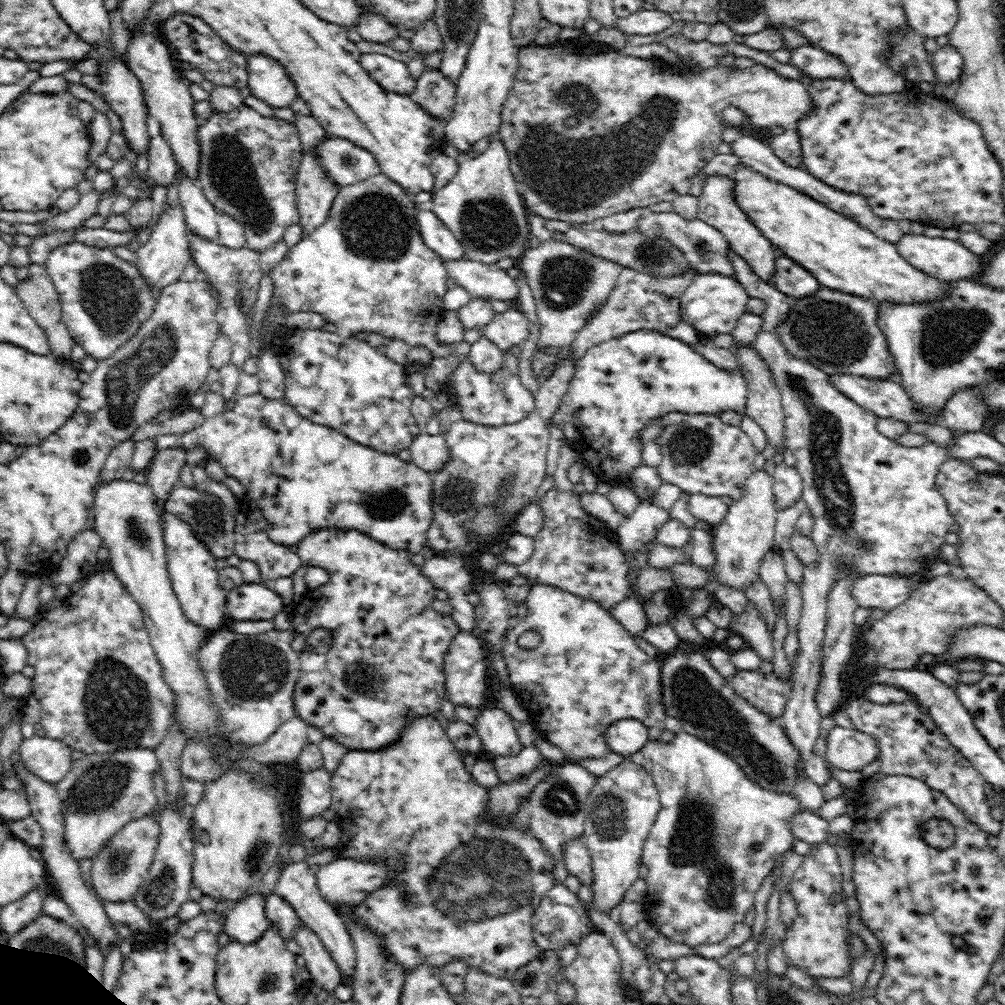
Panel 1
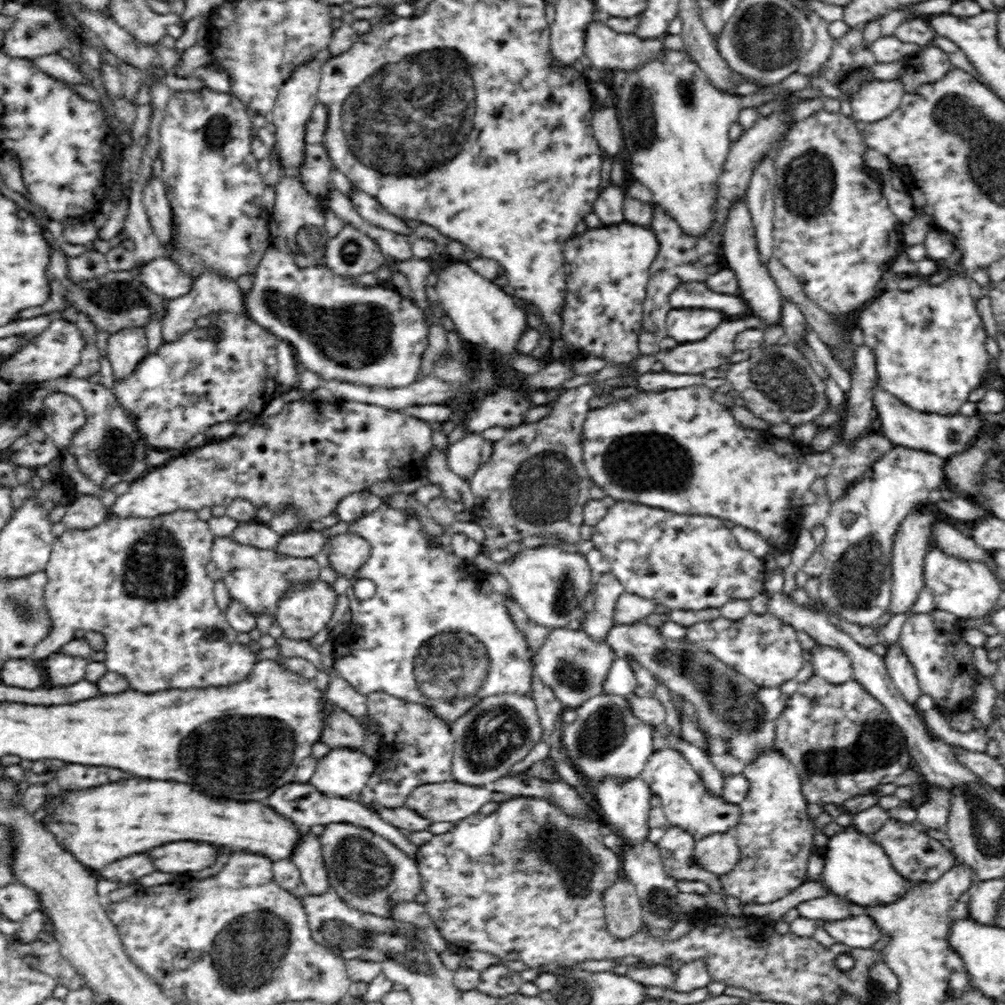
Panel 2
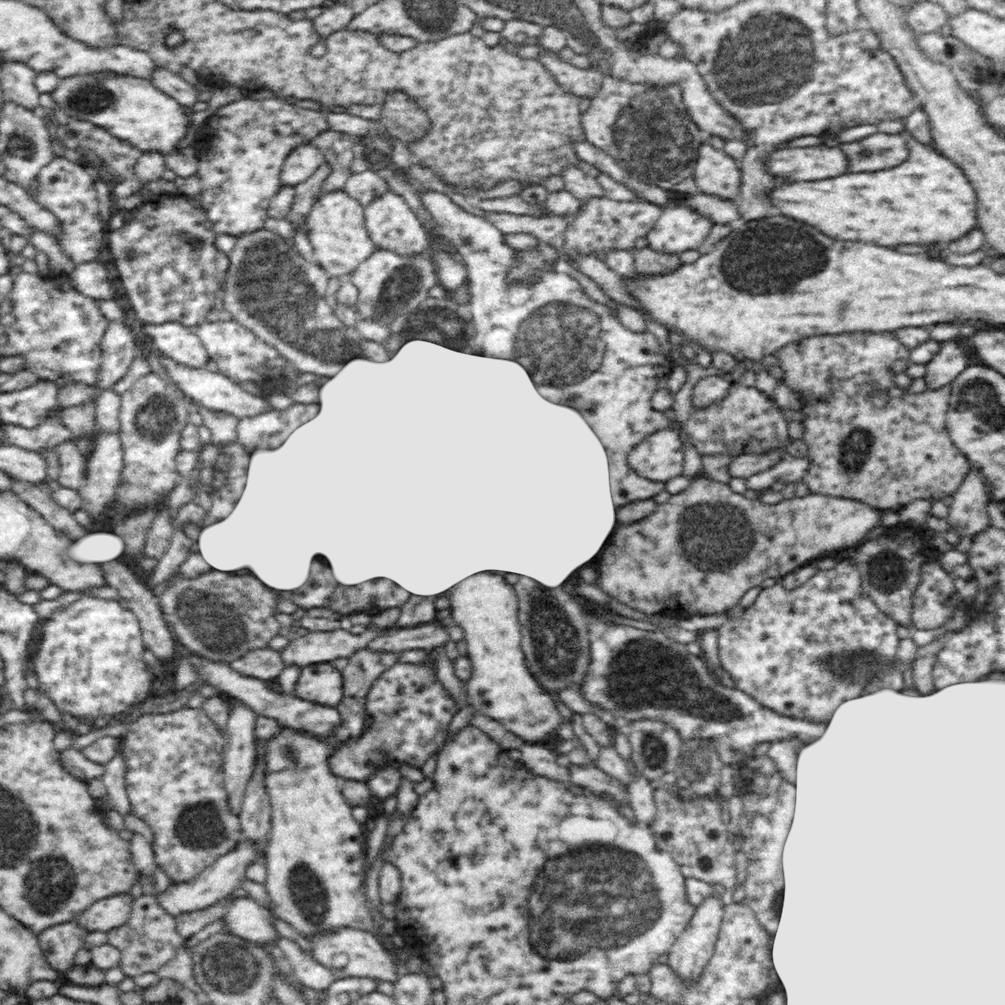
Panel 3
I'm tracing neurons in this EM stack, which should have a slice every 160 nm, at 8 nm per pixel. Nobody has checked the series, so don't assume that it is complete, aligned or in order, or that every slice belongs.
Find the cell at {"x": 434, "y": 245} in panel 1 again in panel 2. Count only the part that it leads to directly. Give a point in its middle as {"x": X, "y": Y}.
{"x": 713, "y": 778}

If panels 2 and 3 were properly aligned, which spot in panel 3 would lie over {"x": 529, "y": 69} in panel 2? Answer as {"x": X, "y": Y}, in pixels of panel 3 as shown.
{"x": 466, "y": 935}

